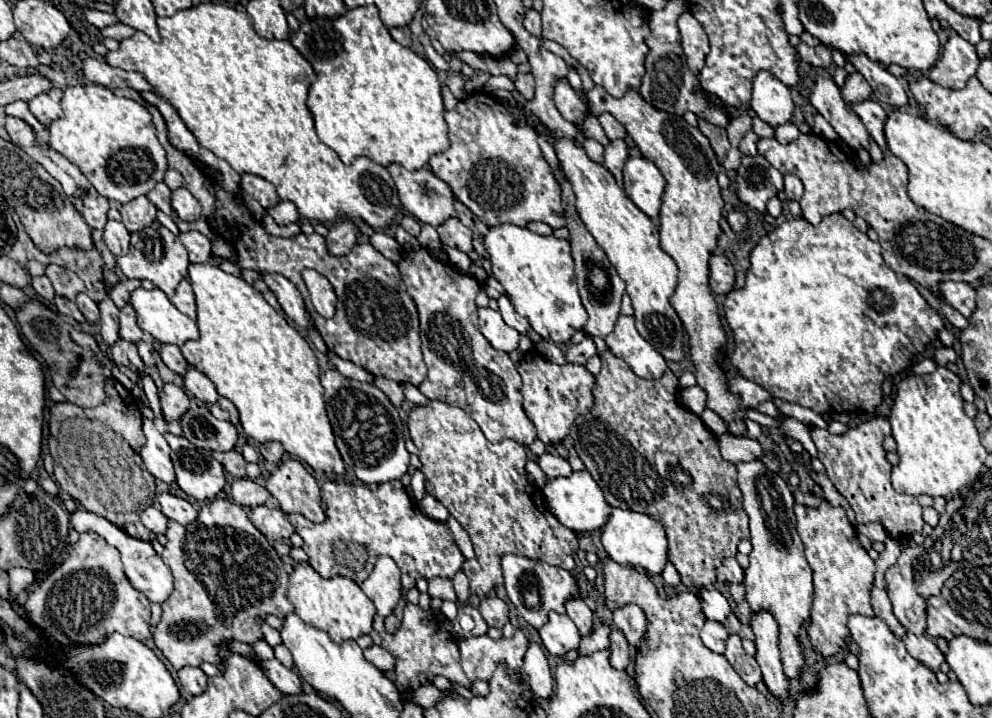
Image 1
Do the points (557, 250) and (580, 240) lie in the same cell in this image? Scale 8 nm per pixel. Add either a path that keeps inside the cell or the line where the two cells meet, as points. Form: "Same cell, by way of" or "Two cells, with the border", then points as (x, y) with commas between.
Two cells, with the border (568, 240), (570, 243), (570, 254), (572, 254), (574, 261), (575, 279), (586, 314), (588, 314), (588, 321), (585, 325)

